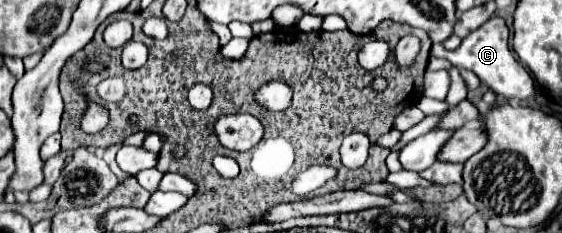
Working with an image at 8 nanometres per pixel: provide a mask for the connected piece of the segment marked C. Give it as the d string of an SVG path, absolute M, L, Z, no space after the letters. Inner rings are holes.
M493 17L483 27L471 31L457 49L449 51L441 43L435 43L431 47L431 55L447 59L453 67L465 67L465 69L473 71L481 79L481 83L485 83L489 89L495 91L495 95L501 95L505 99L519 99L519 101L531 99L537 93L535 81L529 75L529 71L515 59L507 41L509 41L509 29L507 29L505 21L501 17Z

